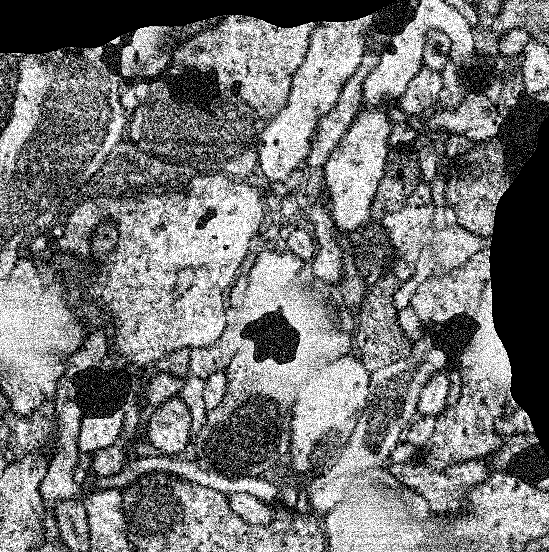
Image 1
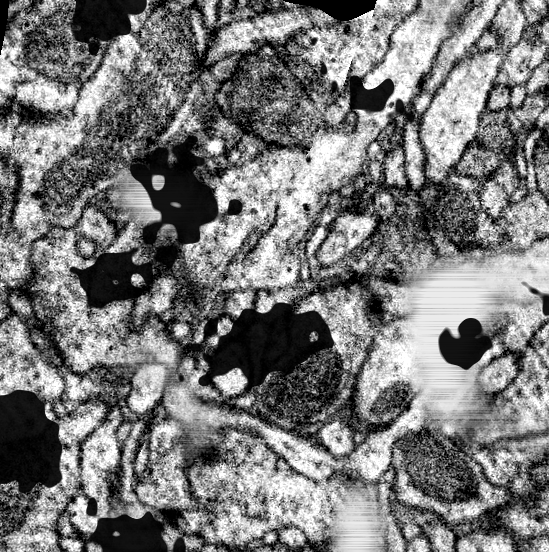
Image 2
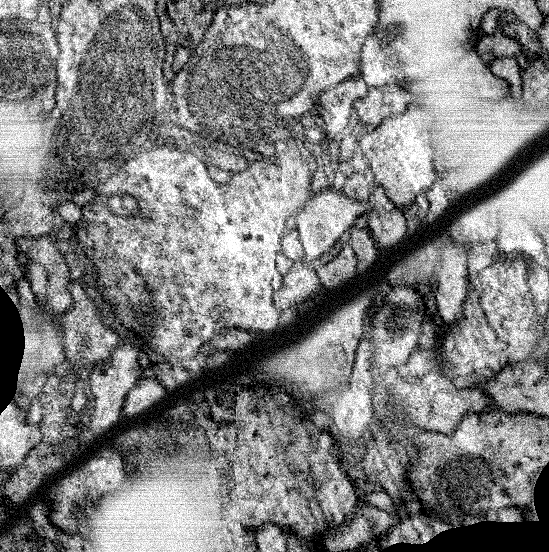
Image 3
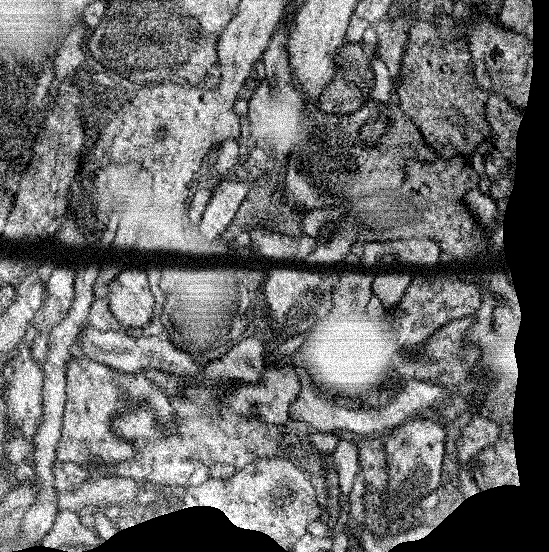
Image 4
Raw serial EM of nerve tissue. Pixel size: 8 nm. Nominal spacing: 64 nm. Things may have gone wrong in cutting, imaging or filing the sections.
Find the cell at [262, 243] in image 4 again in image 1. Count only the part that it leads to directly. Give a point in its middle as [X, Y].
[335, 344]

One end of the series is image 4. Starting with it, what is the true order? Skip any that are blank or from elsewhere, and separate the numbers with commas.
4, 2, 1, 3

